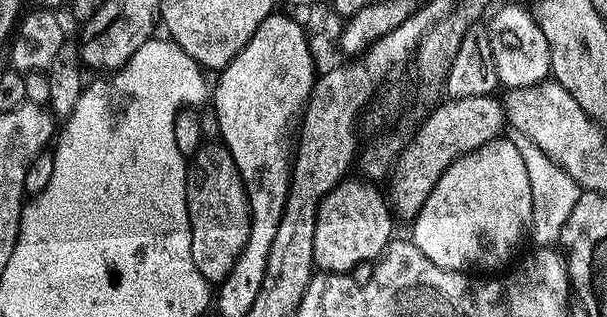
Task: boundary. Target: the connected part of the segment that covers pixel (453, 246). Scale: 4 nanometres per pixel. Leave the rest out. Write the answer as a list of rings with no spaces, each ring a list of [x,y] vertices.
[[[499,138],[462,153],[440,174],[440,182],[432,186],[428,202],[412,221],[412,242],[441,268],[457,272],[470,268],[502,270],[511,263],[510,255],[522,235],[527,235],[531,218],[532,186],[528,186],[524,158],[513,142]]]

